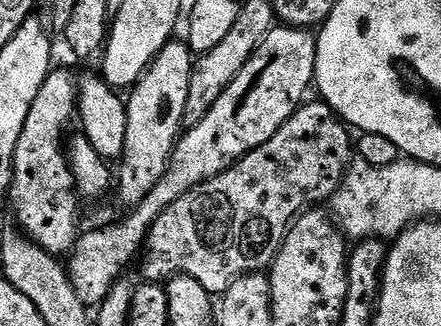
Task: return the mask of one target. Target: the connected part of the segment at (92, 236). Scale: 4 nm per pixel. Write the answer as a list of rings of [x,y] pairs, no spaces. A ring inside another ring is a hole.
[[[276,27],[270,29],[267,38],[257,47],[257,51],[249,59],[249,63],[245,63],[245,67],[241,67],[241,71],[237,75],[237,79],[233,79],[233,83],[229,83],[229,87],[225,87],[225,91],[221,95],[221,99],[217,99],[217,103],[213,103],[213,111],[209,111],[209,115],[205,115],[205,119],[201,119],[201,123],[190,126],[180,136],[178,145],[175,146],[173,155],[171,156],[171,166],[165,171],[165,175],[161,179],[161,183],[157,183],[157,187],[153,187],[153,191],[149,191],[149,195],[136,205],[131,217],[124,225],[107,225],[104,229],[91,229],[82,234],[76,242],[73,252],[70,254],[69,274],[73,291],[77,293],[77,299],[81,299],[81,303],[88,307],[98,307],[105,299],[105,295],[109,295],[109,291],[124,276],[123,273],[131,265],[131,260],[140,256],[141,250],[144,248],[147,240],[147,233],[153,227],[155,220],[166,211],[173,203],[177,203],[177,199],[181,199],[181,195],[185,195],[190,189],[196,189],[201,183],[211,181],[217,175],[221,175],[230,169],[243,158],[247,153],[252,153],[257,147],[261,147],[265,143],[269,143],[269,139],[273,139],[273,135],[277,135],[277,131],[283,126],[295,110],[304,104],[305,98],[308,96],[307,88],[312,88],[315,79],[315,43],[317,37],[314,32],[306,29],[293,29],[290,27]]]

